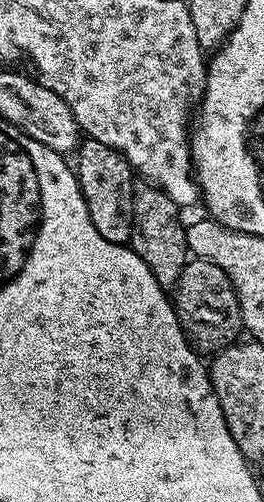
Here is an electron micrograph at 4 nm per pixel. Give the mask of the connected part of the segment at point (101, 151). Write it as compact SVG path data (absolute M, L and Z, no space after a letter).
M87 138L78 147L78 154L77 179L85 196L85 204L89 208L89 216L93 220L93 228L97 228L97 232L101 232L105 240L130 243L133 232L133 196L136 187L136 183L131 182L131 165L123 159L119 151L101 144L95 138Z

